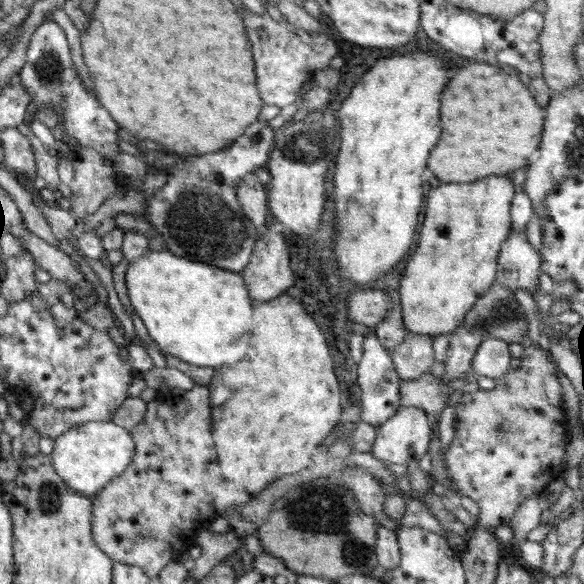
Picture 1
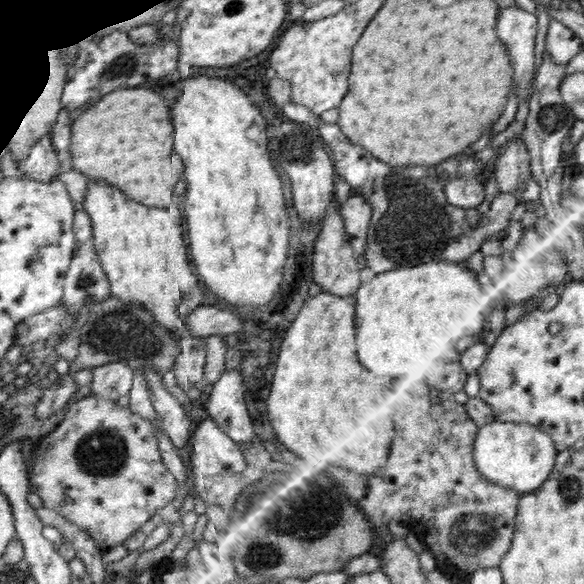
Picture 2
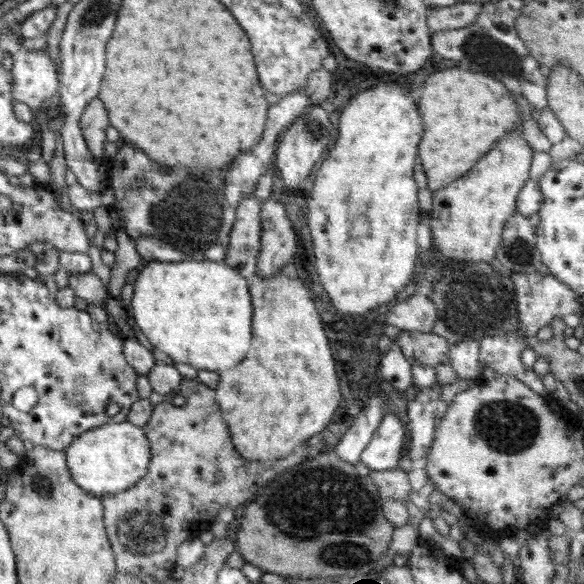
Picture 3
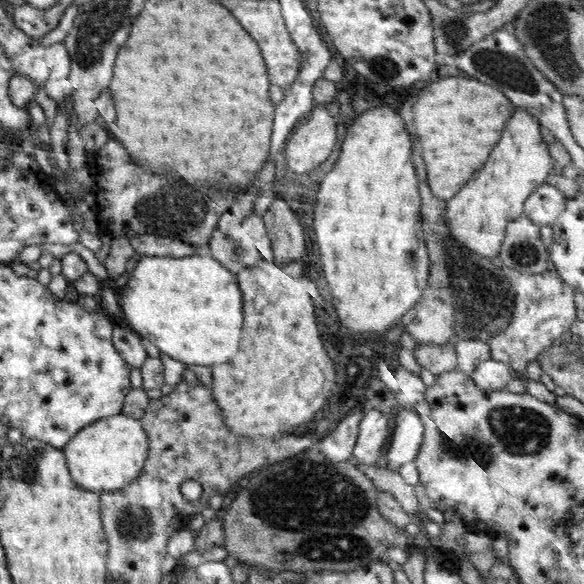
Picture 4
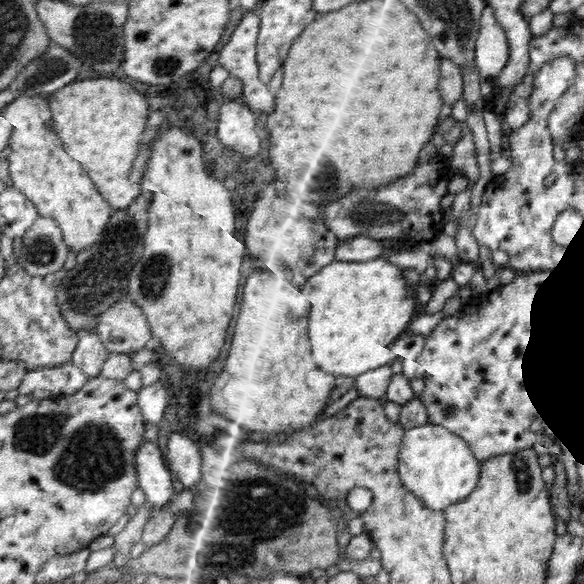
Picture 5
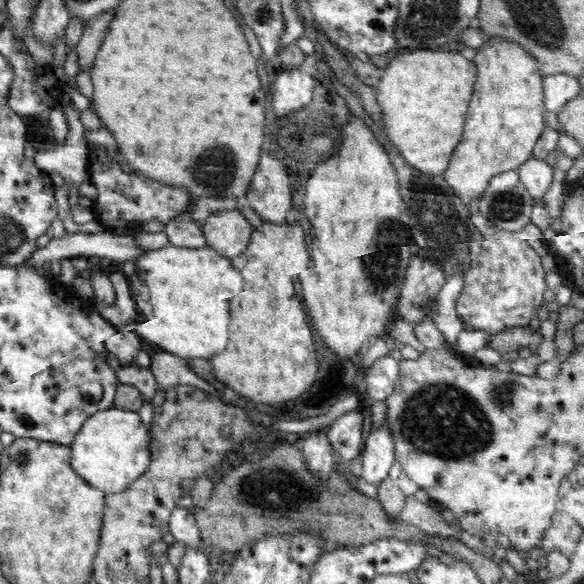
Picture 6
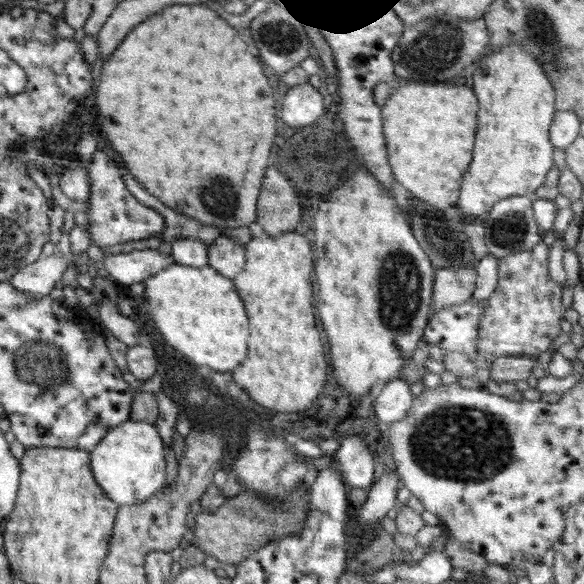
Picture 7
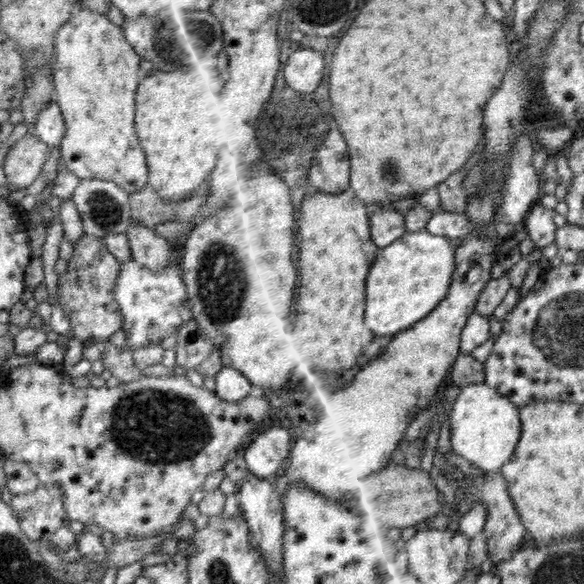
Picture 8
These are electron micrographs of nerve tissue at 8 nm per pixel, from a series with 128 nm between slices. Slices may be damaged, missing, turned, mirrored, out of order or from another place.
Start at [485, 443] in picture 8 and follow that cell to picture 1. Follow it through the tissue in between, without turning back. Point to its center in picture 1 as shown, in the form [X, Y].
[86, 457]

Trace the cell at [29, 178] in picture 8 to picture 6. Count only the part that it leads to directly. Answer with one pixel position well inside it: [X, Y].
[577, 122]

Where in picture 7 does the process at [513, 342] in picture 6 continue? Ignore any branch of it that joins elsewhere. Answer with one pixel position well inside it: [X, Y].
[515, 369]

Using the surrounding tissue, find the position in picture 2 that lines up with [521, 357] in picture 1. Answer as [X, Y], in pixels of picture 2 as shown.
[86, 381]

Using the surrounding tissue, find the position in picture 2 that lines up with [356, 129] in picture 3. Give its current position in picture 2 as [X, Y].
[248, 137]

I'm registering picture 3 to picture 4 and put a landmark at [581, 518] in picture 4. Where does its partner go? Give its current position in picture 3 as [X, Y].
[573, 511]

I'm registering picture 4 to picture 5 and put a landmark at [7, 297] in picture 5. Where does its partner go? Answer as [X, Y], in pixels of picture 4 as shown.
[556, 292]

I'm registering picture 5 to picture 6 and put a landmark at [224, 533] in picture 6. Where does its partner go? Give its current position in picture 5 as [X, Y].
[321, 553]

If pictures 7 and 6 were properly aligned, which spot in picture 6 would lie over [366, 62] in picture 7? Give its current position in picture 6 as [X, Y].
[355, 38]

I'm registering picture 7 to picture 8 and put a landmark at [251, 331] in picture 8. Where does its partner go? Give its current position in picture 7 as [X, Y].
[366, 351]

